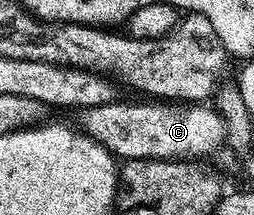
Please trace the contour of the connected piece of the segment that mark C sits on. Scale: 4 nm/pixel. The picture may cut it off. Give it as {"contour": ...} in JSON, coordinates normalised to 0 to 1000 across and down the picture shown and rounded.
{"contour":[[[437,470],[394,488],[390,498],[335,502],[331,535],[339,535],[335,595],[362,623],[390,660],[417,670],[437,707],[469,744],[480,749],[571,749],[579,740],[665,740],[673,749],[780,749],[799,730],[791,721],[827,721],[862,679],[866,688],[890,656],[890,567],[839,493],[799,488],[795,479],[736,479],[720,488],[701,470],[559,470],[575,479],[465,479],[469,470]]]}

